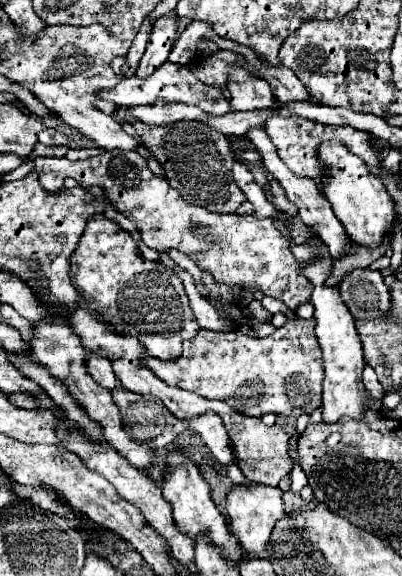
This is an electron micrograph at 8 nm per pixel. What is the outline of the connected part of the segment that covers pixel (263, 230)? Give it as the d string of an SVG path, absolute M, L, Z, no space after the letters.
M110 150L102 156L86 160L68 160L54 156L36 156L30 160L38 172L40 186L46 192L58 192L64 188L64 180L72 178L78 186L100 186L108 194L108 200L130 218L144 244L154 250L178 248L192 256L192 260L212 272L216 282L228 286L258 286L266 296L282 300L290 310L310 300L310 282L300 274L302 264L290 252L290 238L282 236L274 228L272 218L256 220L254 216L238 214L214 214L200 206L186 202L164 178L156 178L146 160L138 152Z

